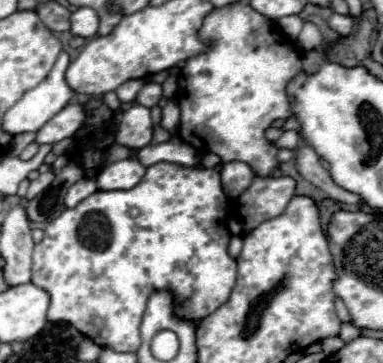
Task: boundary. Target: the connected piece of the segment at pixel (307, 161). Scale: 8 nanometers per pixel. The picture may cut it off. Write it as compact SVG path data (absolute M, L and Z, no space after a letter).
M305 146L299 154L297 154L297 170L299 174L309 180L311 184L315 184L317 188L321 188L323 192L327 192L333 200L337 202L343 202L343 204L359 204L361 200L343 190L341 186L337 186L329 174L329 170L321 164L321 158L317 156L317 152L311 148L311 146Z

